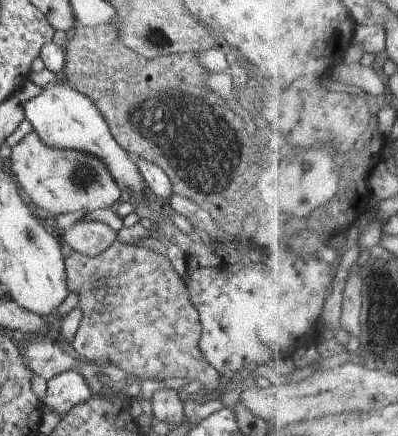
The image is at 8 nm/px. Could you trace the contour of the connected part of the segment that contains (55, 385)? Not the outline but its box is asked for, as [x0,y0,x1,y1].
[42,370,91,417]

